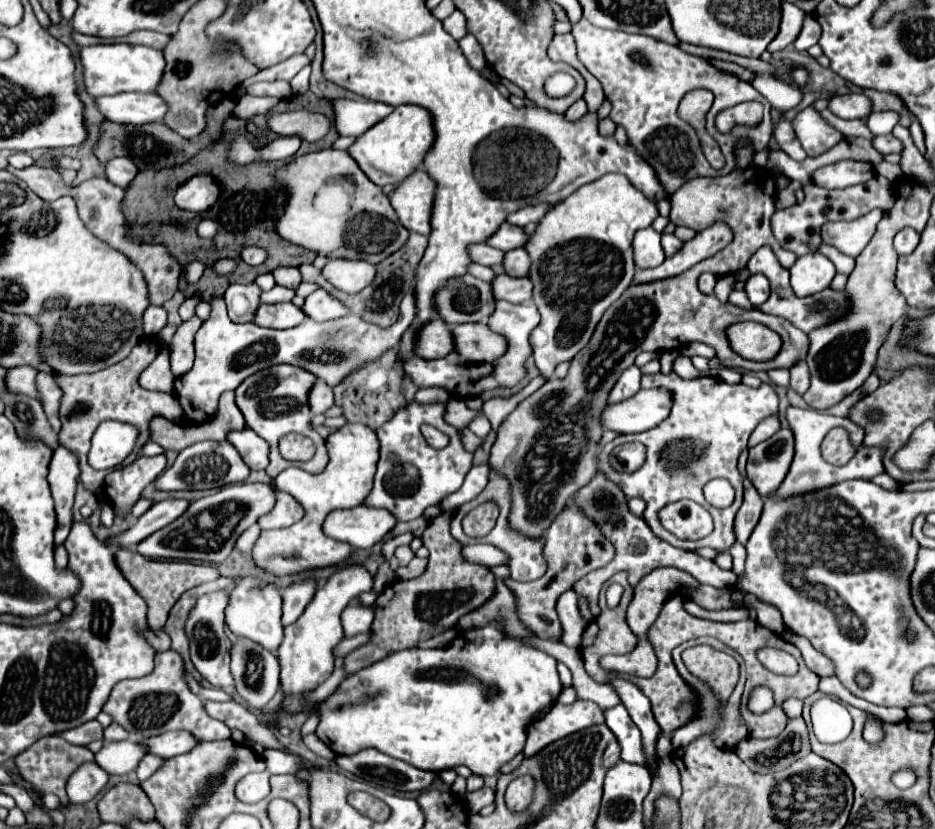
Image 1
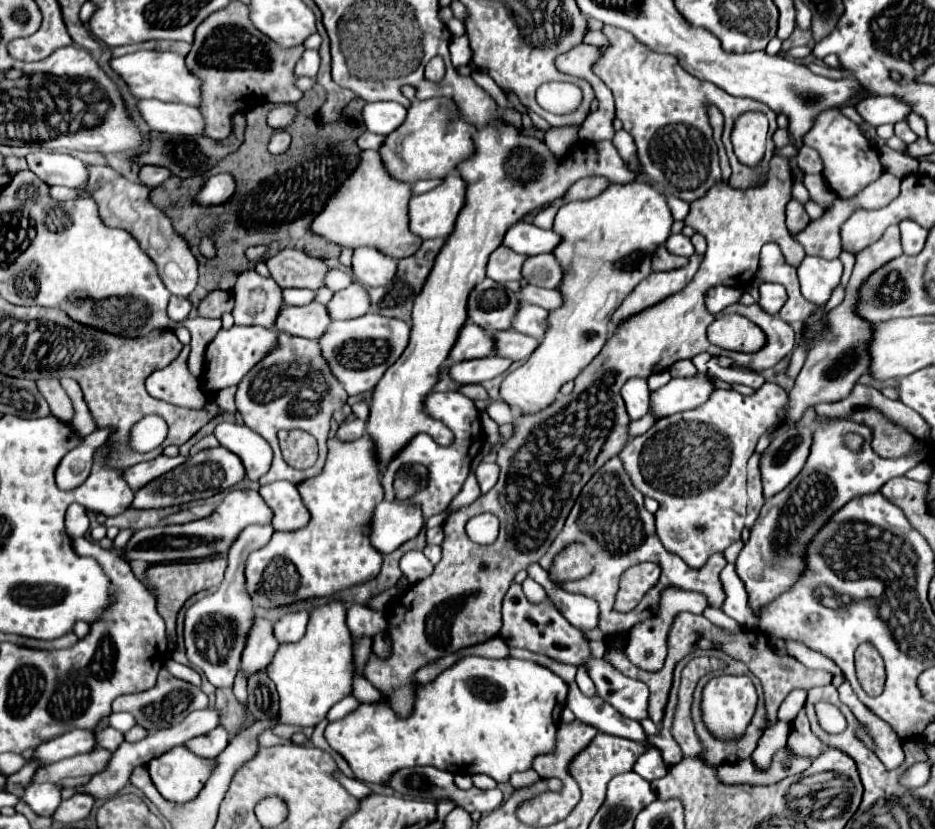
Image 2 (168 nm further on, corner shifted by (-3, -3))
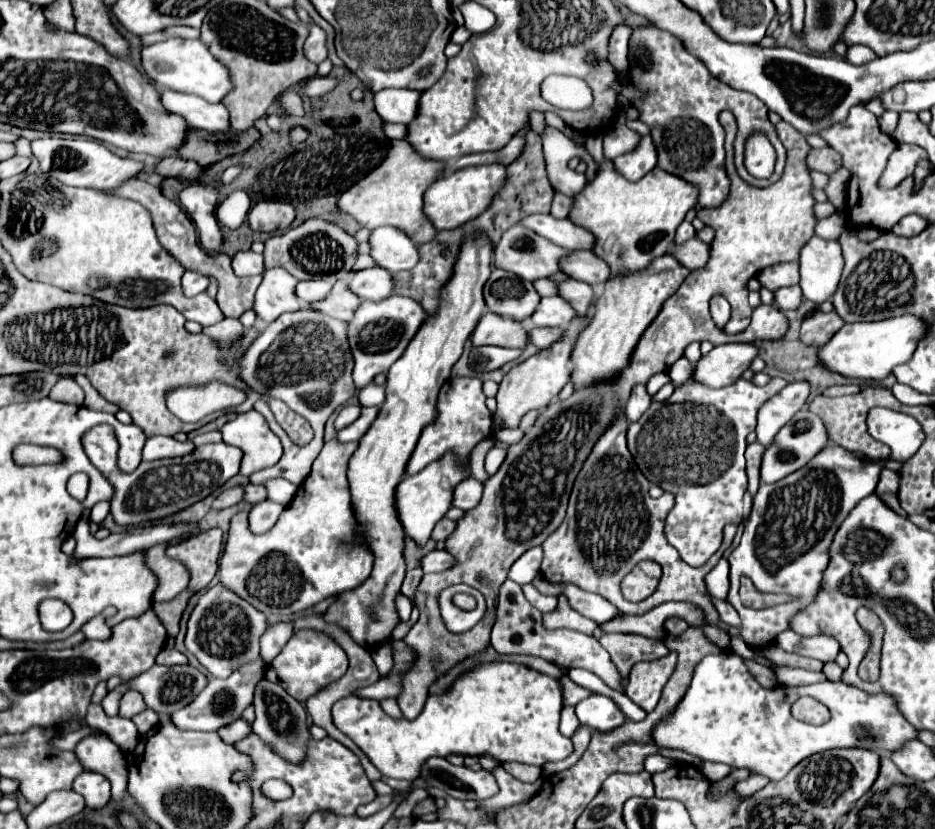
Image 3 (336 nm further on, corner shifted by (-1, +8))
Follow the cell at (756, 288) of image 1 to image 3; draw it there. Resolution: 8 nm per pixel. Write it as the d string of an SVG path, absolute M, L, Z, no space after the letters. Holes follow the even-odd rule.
M780 287L774 291L774 303L778 309L786 311L786 309L796 309L800 305L802 299L802 291L800 287Z

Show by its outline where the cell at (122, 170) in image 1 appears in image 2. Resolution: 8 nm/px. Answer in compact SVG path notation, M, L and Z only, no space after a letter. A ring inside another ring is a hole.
M142 166L142 170L140 170L140 182L146 184L148 188L160 186L170 176L172 176L172 172L168 168L162 168L162 166Z

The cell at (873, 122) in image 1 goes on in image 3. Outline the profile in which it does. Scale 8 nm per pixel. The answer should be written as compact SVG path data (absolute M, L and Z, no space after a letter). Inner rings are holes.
M884 111L884 113L878 117L878 123L880 123L882 132L891 135L894 129L896 129L896 123L898 123L898 113L894 113L894 111Z

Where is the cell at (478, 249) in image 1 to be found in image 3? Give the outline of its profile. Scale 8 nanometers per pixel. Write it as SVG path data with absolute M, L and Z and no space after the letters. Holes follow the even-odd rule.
M514 225L510 227L502 239L496 243L496 249L494 249L494 267L498 269L504 269L504 271L512 271L514 275L520 275L522 279L528 279L528 281L534 281L534 279L542 279L542 277L550 277L552 273L558 271L558 259L564 257L568 251L554 245L554 243L548 243L546 239L538 237L536 233L520 227L520 225Z

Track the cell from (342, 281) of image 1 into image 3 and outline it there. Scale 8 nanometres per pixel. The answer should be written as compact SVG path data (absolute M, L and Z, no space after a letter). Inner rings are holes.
M378 227L370 233L370 257L388 273L412 269L418 261L418 245L400 229Z

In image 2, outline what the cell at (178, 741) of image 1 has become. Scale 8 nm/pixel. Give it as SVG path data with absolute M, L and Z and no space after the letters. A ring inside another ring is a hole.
M218 726L210 734L186 742L186 746L190 746L190 750L194 750L196 754L202 754L204 758L216 758L218 754L222 754L226 750L228 742L230 742L228 730L224 730L222 726Z

